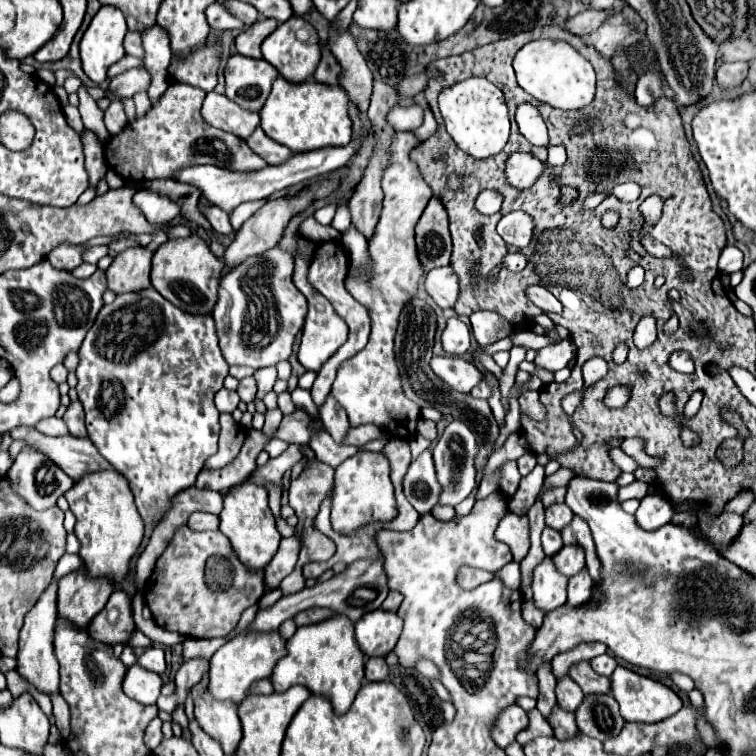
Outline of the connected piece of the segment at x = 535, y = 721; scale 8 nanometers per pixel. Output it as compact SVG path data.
M538 708L530 710L528 716L530 716L528 728L526 728L524 732L516 734L516 740L520 742L520 746L524 746L526 742L530 742L530 740L534 740L534 738L538 738L538 736L552 736L552 728L550 728L550 724L546 722L546 718L540 714Z

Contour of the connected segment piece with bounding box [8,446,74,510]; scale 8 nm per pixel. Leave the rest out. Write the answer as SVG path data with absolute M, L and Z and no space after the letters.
M26 446L14 460L8 476L14 484L14 490L36 510L46 510L56 504L58 496L74 486L74 480L68 478L50 458L38 454Z

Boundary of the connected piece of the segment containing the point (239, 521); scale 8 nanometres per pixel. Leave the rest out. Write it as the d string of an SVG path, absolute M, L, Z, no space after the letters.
M248 480L238 486L232 486L230 492L224 496L224 510L220 512L220 530L228 536L238 558L248 568L264 568L276 554L278 544L282 540L280 532L276 530L272 510L268 506L266 488Z

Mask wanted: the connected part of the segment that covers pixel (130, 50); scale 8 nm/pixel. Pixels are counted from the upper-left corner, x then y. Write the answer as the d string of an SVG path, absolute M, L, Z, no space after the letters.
M128 32L124 36L124 48L126 48L126 54L142 58L144 56L144 48L142 48L142 40L140 40L140 32Z

